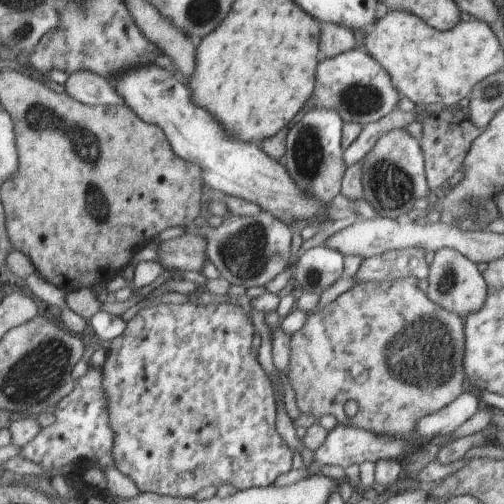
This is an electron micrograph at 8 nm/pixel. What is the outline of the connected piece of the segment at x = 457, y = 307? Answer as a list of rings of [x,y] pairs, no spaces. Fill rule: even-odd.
[[[441,248],[434,252],[430,270],[427,276],[428,294],[436,306],[442,306],[444,310],[452,310],[452,314],[460,314],[460,318],[466,318],[468,314],[476,314],[486,304],[487,282],[482,278],[480,270],[474,262],[470,262],[467,255],[462,256],[459,250]]]

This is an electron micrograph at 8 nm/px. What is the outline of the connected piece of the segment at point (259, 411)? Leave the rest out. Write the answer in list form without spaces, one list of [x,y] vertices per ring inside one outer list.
[[[221,302],[208,305],[156,305],[142,309],[131,321],[128,330],[121,337],[113,340],[108,350],[108,358],[104,365],[106,380],[104,390],[108,394],[108,413],[111,419],[111,428],[115,431],[116,439],[113,446],[115,467],[127,476],[130,476],[142,493],[157,493],[170,497],[184,499],[196,496],[198,492],[209,486],[221,487],[232,484],[239,491],[255,487],[270,487],[281,474],[286,474],[294,466],[294,452],[288,442],[278,432],[278,408],[276,408],[276,392],[272,380],[268,382],[268,372],[258,362],[259,352],[252,356],[254,348],[254,322],[246,314],[244,308],[230,302]]]

